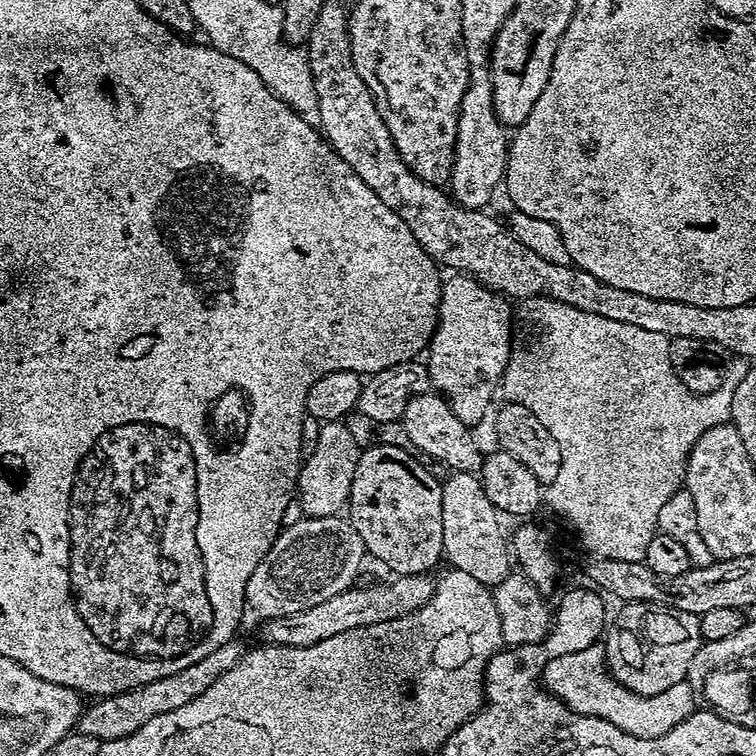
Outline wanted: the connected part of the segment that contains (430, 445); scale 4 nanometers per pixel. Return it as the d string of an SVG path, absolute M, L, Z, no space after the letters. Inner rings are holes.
M432 390L412 396L406 402L402 423L408 435L409 445L417 453L425 452L430 459L445 464L452 472L479 473L482 451L480 452L475 438L472 437L473 429L467 424L458 422L454 410L450 410L443 396Z

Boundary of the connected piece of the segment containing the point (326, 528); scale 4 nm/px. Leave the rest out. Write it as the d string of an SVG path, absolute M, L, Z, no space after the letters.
M340 514L301 518L298 522L294 522L294 526L279 529L276 541L270 546L262 562L254 566L254 574L250 574L246 582L244 603L251 611L253 608L260 618L295 614L307 610L318 602L325 602L326 599L353 587L357 583L356 575L359 574L364 560L366 561L364 543L359 534L352 529L351 520Z

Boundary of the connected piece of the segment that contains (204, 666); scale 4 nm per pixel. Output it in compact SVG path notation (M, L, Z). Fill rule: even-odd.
M240 638L228 640L214 654L206 654L202 662L194 662L194 666L186 666L186 670L178 670L176 674L166 674L164 678L158 678L154 682L146 682L146 686L134 686L125 692L119 692L113 696L105 696L83 709L80 714L78 730L90 738L101 742L117 740L123 736L129 736L146 724L150 718L156 718L158 714L166 714L170 710L176 710L178 706L184 706L202 692L206 686L210 686L222 674L226 674L231 667L240 662L246 653L246 645Z

